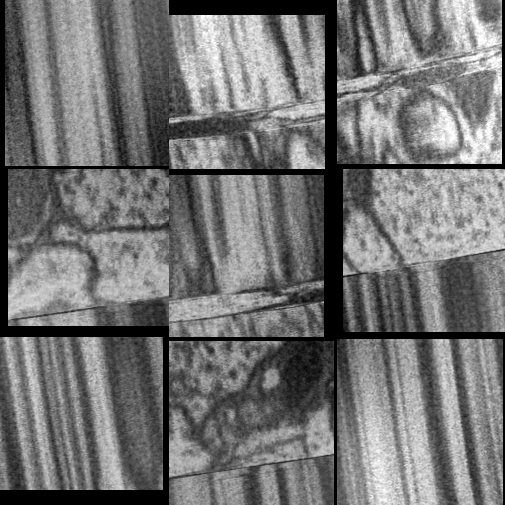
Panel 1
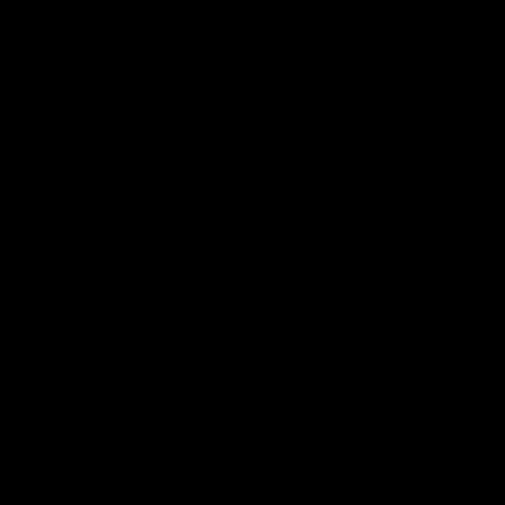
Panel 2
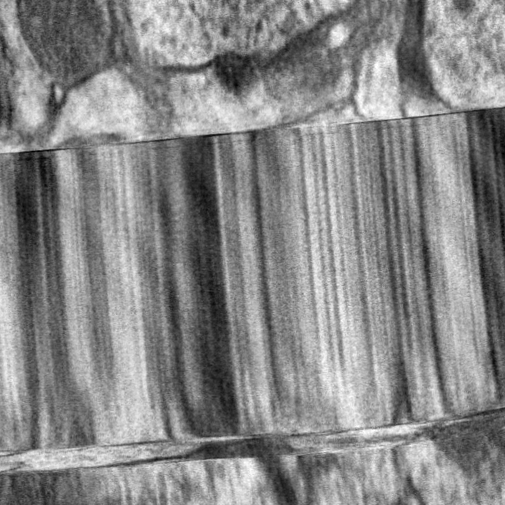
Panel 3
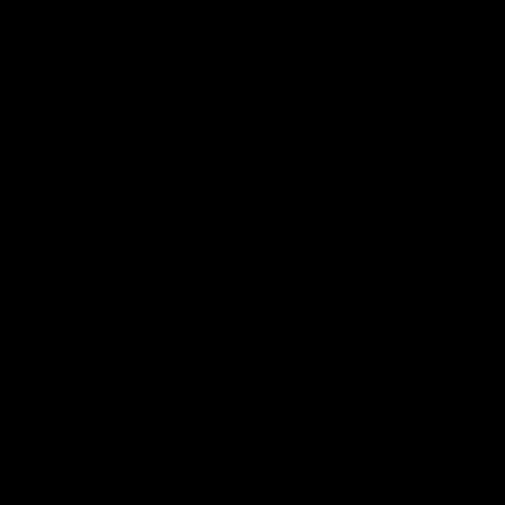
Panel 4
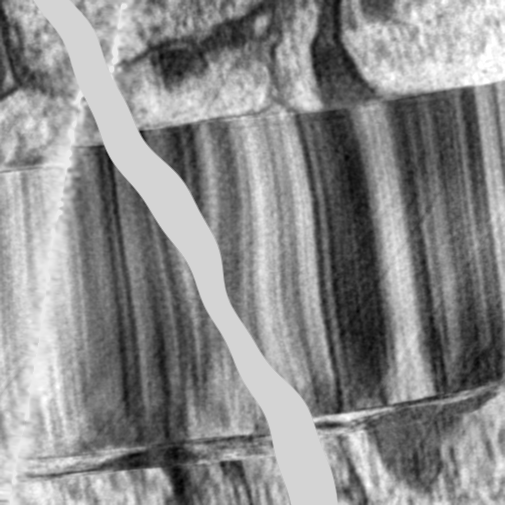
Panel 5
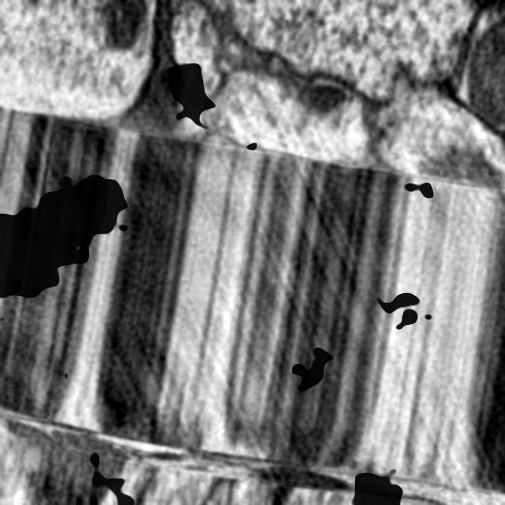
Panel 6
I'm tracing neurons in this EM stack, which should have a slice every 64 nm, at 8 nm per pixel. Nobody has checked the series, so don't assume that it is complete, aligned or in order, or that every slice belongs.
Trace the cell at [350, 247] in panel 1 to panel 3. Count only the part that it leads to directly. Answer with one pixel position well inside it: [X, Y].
[416, 105]

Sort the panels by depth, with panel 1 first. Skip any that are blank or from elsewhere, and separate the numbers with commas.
1, 3, 5, 6

